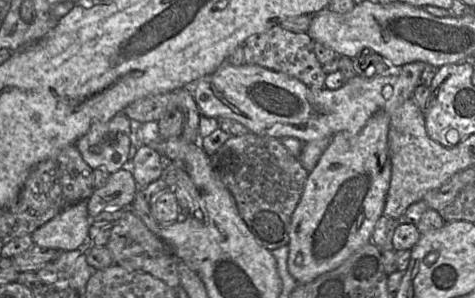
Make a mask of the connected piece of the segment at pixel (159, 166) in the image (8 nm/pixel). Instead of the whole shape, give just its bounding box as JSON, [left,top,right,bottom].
[131,145,165,189]

